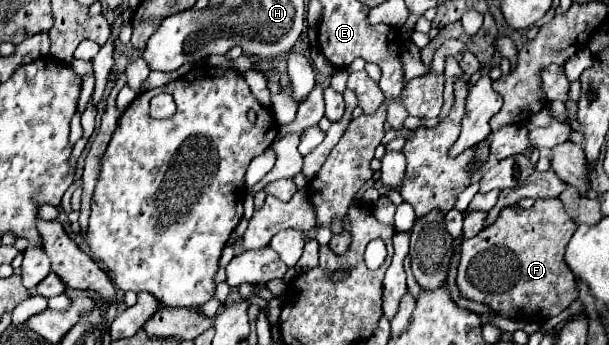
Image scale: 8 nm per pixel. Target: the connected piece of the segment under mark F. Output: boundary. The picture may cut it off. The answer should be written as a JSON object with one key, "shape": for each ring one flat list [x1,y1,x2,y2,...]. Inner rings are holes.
{"shape":[[559,199,535,201,535,205,531,209,505,207,493,225,489,225,477,237,467,239,463,243,461,261,457,267,457,287,459,287,461,295,465,299,489,305,491,309,495,309,497,313,501,313,507,319,543,323,551,317,557,317,579,297,579,289,575,285,575,275,563,261,565,247,567,247,569,239,573,237,575,229,577,229,575,221,565,213,565,207]]}

